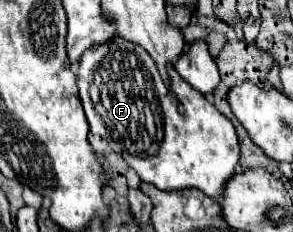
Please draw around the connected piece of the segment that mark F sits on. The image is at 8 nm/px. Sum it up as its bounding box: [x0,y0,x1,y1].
[77,36,239,200]

